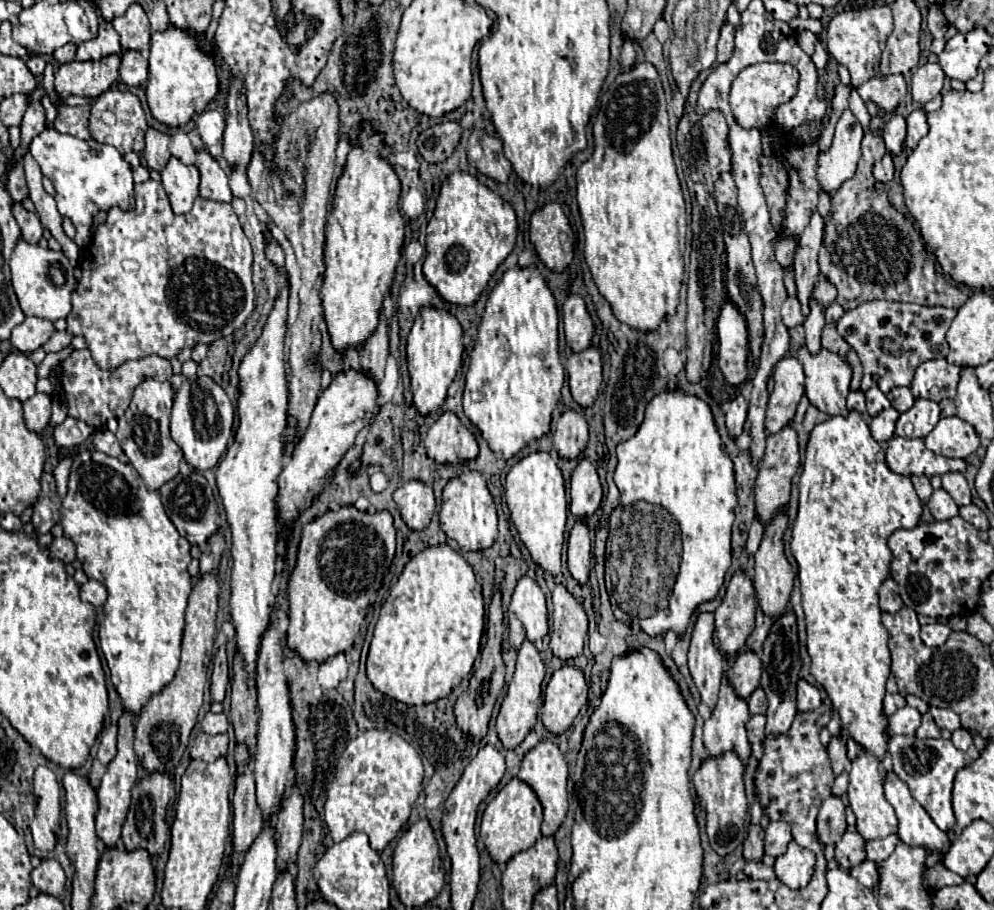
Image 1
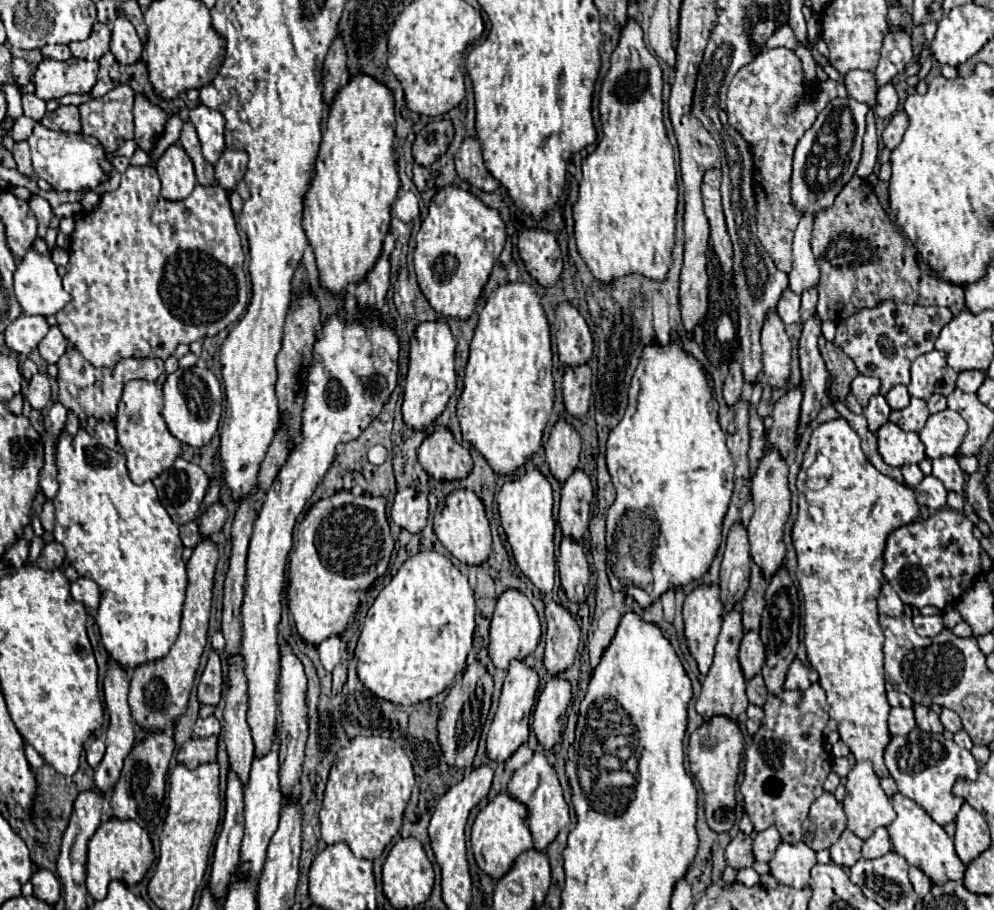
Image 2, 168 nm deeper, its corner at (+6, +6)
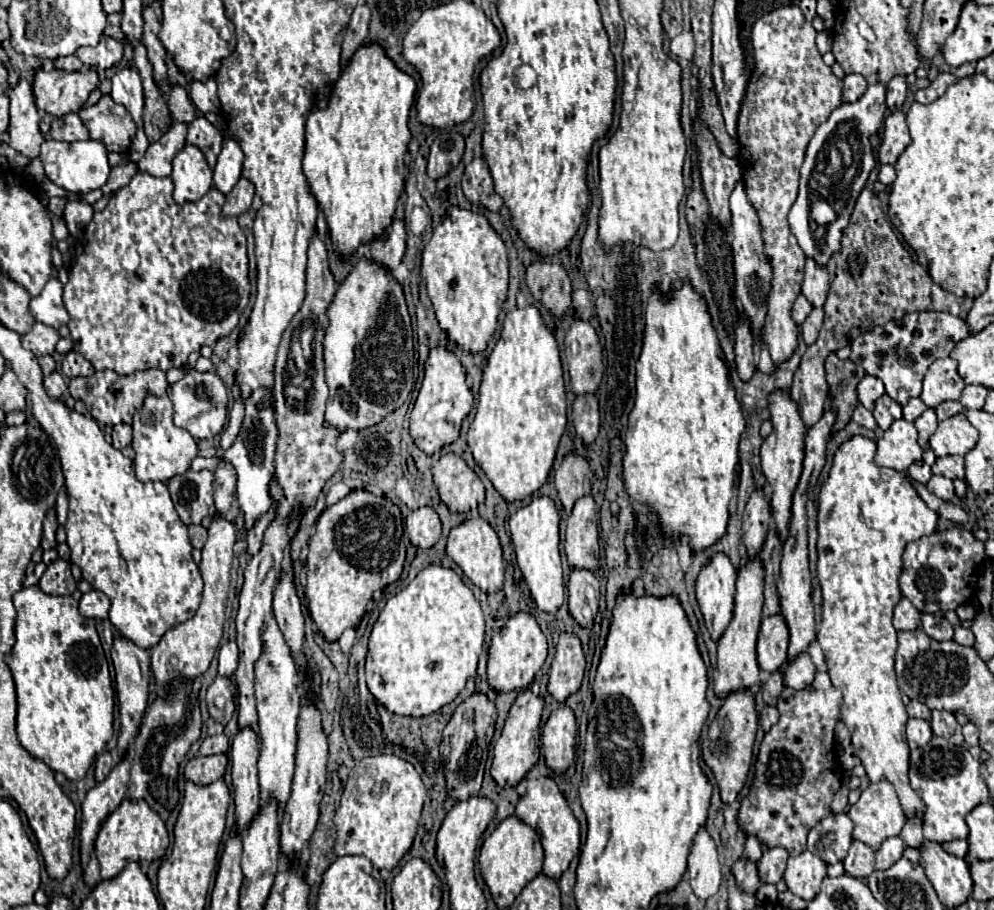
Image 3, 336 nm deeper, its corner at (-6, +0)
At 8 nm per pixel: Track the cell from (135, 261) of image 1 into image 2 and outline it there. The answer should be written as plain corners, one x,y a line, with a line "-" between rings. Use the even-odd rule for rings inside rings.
130,165
120,187
104,193
92,211
76,219
68,251
70,261
62,285
72,295
72,301
56,313
56,319
64,337
96,367
114,367
124,357
158,357
166,361
180,343
190,345
226,329
248,305
240,235
228,193
220,185
196,185
186,199
168,201
160,195
158,173
152,165

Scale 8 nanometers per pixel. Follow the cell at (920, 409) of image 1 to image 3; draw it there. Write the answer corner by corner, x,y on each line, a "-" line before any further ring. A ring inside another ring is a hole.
926,409
916,421
914,421
916,429
918,429
918,443
922,447
928,445
928,439
934,435
936,427
938,427
938,419
936,419
936,411
934,409

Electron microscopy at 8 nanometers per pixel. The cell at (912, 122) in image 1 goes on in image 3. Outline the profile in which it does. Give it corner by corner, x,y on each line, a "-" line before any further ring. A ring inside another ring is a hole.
894,111
886,119
886,129
884,129
884,139
880,145
880,163
890,163
894,165
902,151
912,143
912,137
908,133
906,117
902,111

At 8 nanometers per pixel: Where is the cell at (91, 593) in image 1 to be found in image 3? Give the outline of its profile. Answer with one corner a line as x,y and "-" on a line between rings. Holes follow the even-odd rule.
90,589
88,593
82,595
82,599
80,599
80,613
84,617
108,619
108,611
110,611
110,599
102,591

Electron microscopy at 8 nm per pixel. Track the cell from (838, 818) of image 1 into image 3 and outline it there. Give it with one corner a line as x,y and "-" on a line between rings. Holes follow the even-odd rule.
830,813
808,833
808,851
826,863
842,861
852,843
854,823
846,813

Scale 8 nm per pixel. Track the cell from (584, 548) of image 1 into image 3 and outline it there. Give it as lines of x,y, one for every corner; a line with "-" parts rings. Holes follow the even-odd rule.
572,569
568,581
568,607
572,617
582,625
590,627
598,613
600,581
588,569

